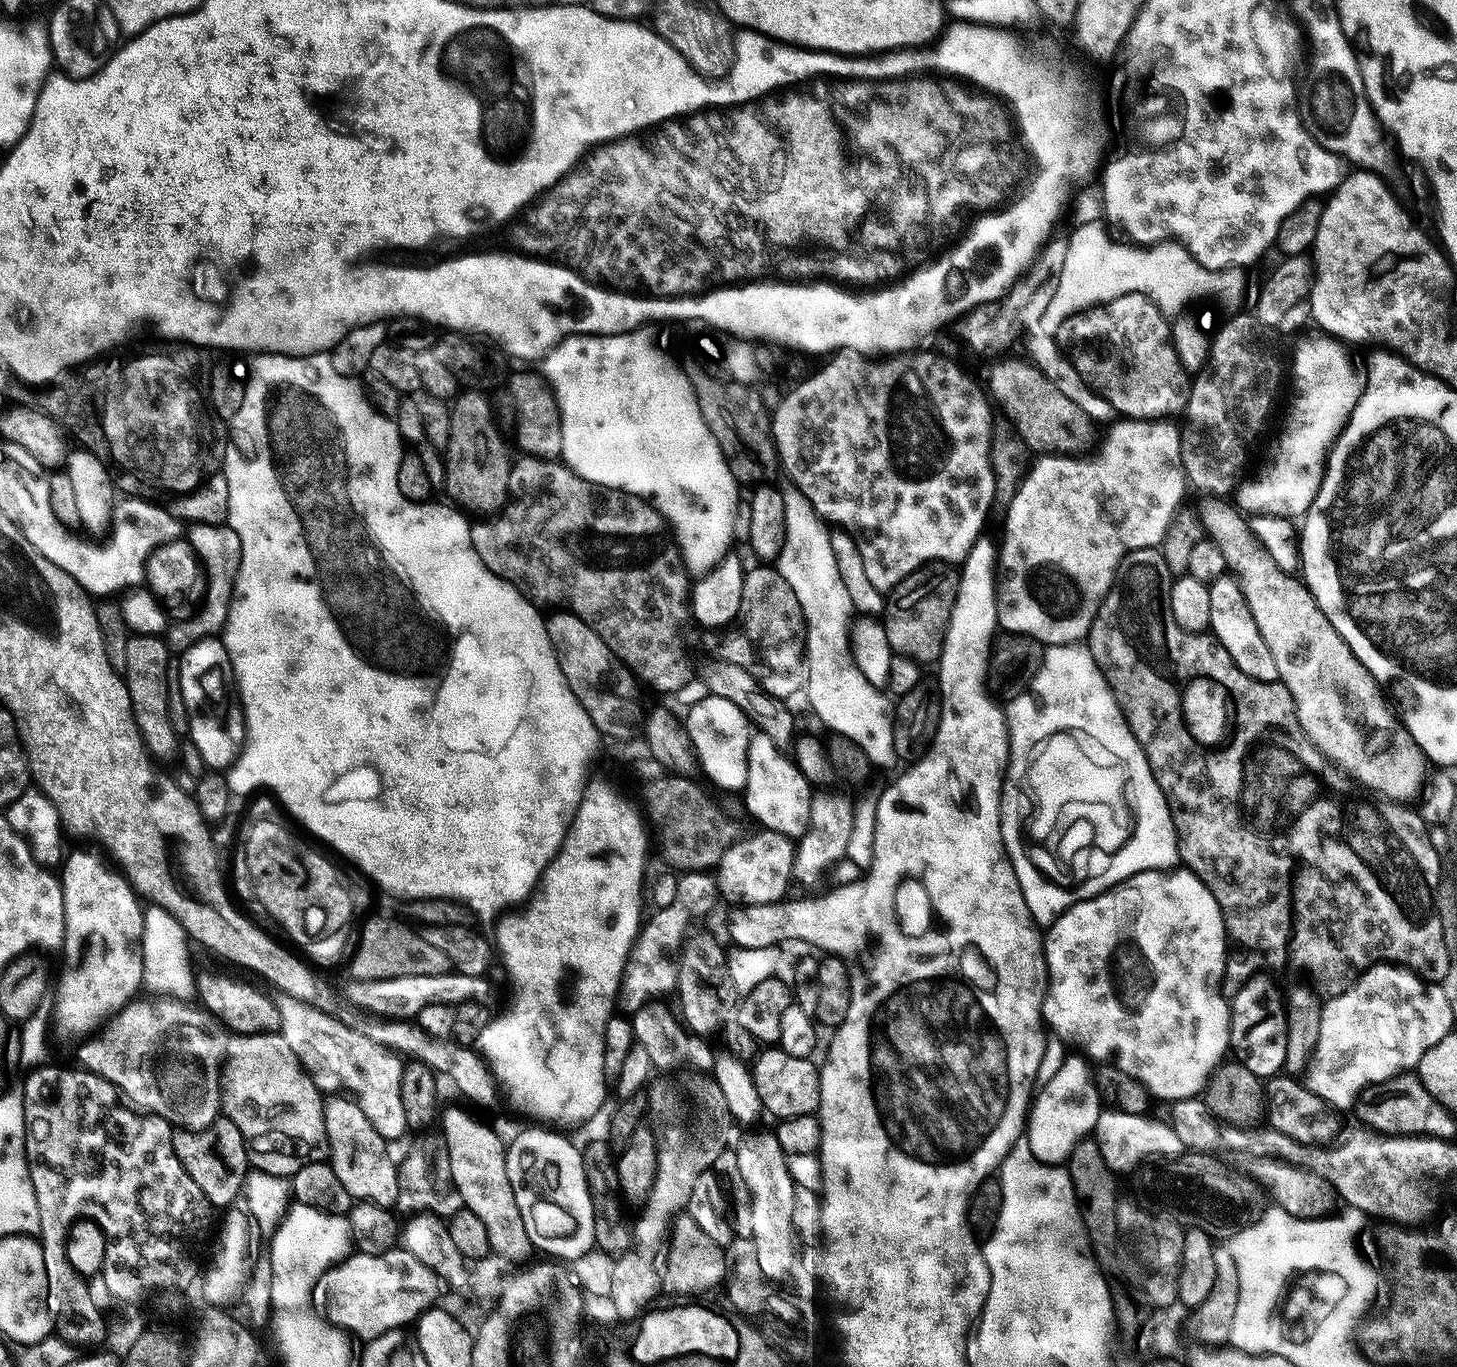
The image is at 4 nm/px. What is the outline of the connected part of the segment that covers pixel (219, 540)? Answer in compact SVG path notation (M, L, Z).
M227 523L194 524L187 529L186 539L196 551L196 556L202 565L202 593L204 601L193 616L185 620L169 623L166 633L166 643L173 653L182 654L203 640L213 639L223 633L224 623L232 605L232 596L236 593L236 575L240 569L240 543L238 534Z

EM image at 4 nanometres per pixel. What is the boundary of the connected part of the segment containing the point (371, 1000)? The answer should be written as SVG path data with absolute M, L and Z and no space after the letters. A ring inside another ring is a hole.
M455 971L438 976L411 976L393 980L349 983L347 999L359 1008L385 1018L414 1018L427 1004L466 1004L487 1001L488 984L484 976L465 976Z

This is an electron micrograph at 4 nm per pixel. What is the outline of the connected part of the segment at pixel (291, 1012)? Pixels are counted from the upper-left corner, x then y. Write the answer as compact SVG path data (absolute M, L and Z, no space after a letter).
M280 994L275 997L275 1001L280 1010L280 1026L286 1043L289 1044L290 1050L294 1050L294 1054L298 1054L302 1066L312 1075L312 1080L321 1093L336 1094L343 1090L345 1093L351 1094L356 1104L362 1106L362 1114L366 1114L366 1118L370 1118L374 1130L378 1130L378 1134L382 1134L384 1140L395 1142L403 1132L409 1131L406 1110L402 1110L404 1064L397 1053L390 1051L389 1048L383 1048L376 1042L370 1042L370 1038L346 1027L341 1020L336 1019L335 1015L319 1012L309 1004L302 1003L301 1000Z

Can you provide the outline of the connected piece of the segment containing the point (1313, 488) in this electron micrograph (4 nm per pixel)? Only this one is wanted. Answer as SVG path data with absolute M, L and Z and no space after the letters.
M1332 338L1320 339L1324 340L1304 340L1296 348L1296 401L1284 424L1268 473L1257 480L1245 479L1234 493L1241 513L1252 512L1253 517L1300 518L1318 494L1324 465L1328 462L1328 449L1344 428L1362 391L1361 373L1356 373L1351 358L1344 353L1345 345Z

